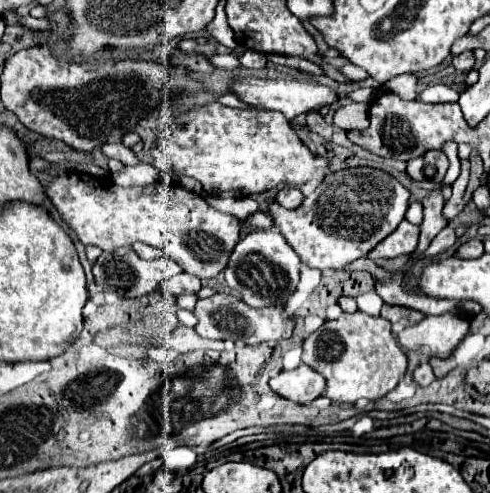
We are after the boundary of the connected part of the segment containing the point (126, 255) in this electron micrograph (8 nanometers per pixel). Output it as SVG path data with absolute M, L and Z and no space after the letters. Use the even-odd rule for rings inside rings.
M119 247L113 253L101 253L101 257L93 265L93 277L95 283L101 285L105 291L113 293L125 293L125 297L143 297L149 295L163 283L165 279L181 273L183 269L171 259L171 257L161 257L155 261L143 261L137 257L137 253L131 247Z

